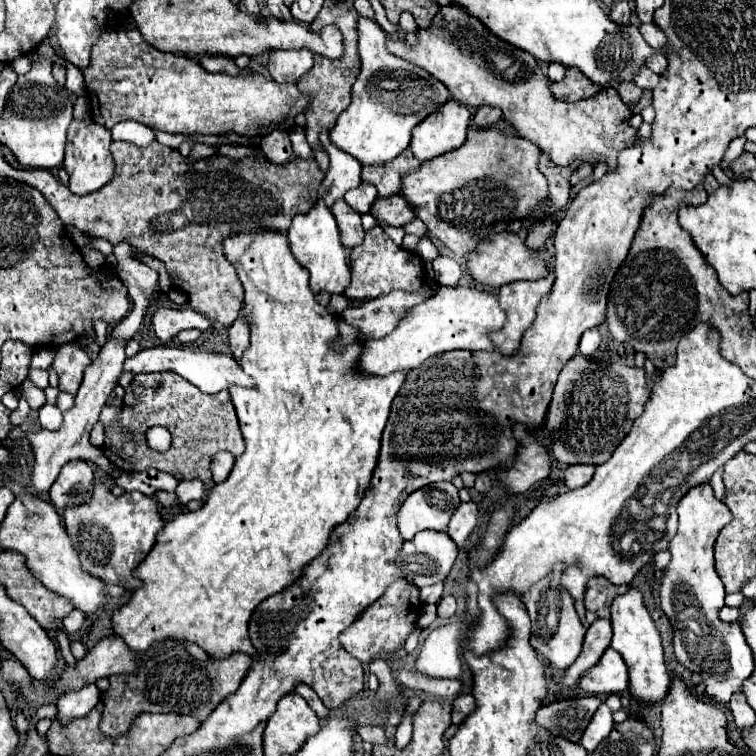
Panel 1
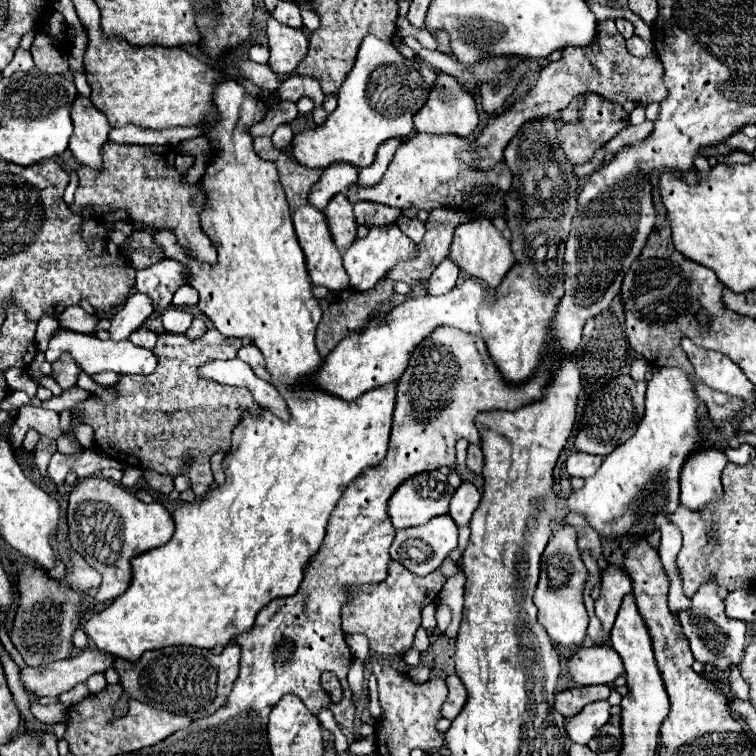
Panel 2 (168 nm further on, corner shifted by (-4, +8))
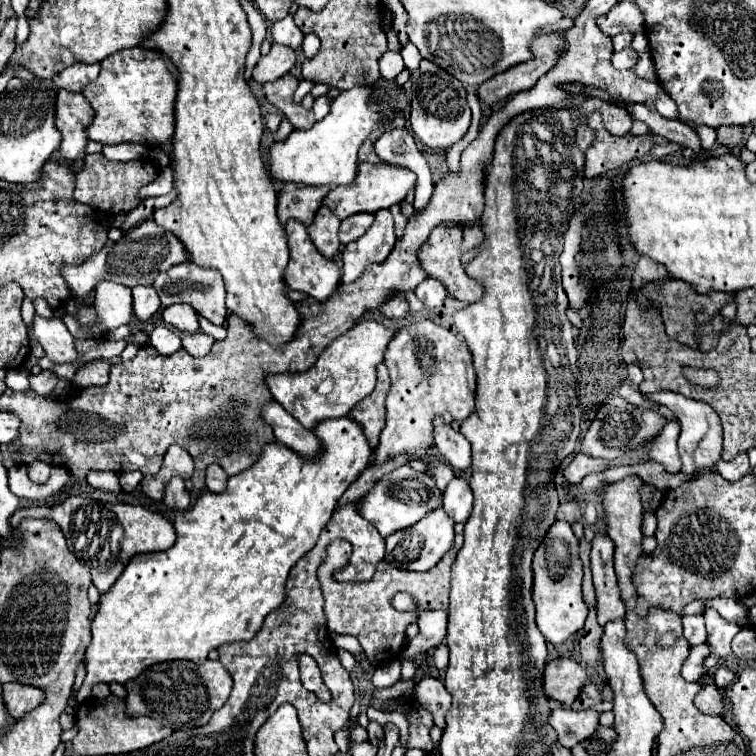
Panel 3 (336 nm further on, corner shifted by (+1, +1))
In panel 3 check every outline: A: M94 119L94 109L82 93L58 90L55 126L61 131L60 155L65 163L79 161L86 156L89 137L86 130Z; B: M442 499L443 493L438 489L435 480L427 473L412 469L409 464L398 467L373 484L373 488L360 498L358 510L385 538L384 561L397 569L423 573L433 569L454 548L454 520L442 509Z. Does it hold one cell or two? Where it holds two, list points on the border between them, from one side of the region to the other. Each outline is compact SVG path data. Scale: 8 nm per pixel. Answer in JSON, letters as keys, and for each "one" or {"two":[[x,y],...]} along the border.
{"A":"one","B":{"two":[[441,508],[429,511],[410,526],[393,531],[385,538]]}}

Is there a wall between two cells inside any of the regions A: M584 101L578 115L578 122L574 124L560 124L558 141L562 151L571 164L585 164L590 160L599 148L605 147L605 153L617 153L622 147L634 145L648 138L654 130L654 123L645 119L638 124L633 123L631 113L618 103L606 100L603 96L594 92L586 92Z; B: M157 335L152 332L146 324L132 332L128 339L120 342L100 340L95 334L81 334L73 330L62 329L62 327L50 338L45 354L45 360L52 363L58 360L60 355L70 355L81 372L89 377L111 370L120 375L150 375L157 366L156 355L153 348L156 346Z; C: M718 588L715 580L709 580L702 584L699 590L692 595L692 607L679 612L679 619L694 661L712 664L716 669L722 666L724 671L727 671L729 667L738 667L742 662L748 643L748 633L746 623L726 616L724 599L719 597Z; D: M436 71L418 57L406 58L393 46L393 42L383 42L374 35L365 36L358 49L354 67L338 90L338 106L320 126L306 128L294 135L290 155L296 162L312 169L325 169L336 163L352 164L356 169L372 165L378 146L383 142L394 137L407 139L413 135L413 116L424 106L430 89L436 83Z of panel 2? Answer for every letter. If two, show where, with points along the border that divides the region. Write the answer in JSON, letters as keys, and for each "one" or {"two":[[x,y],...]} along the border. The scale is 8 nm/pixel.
{"A":{"two":[[632,123],[614,135],[605,146]]},"B":{"two":[[127,339],[135,345],[152,349]]},"C":"one","D":"one"}

